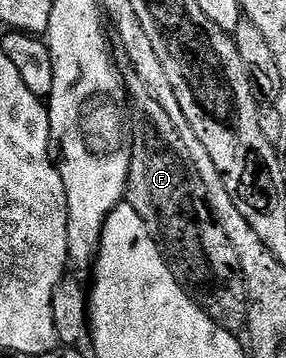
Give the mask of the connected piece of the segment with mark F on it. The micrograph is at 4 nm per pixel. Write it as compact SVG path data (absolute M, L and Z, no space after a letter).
M144 99L143 121L133 128L133 143L131 145L131 165L127 179L126 203L141 214L148 228L157 237L163 257L167 259L169 270L175 276L175 281L186 288L190 296L225 330L236 334L242 333L247 326L247 287L241 274L241 262L237 258L237 250L233 250L233 242L225 234L225 230L215 220L211 212L211 203L207 200L205 182L201 182L201 174L197 174L197 166L185 150L185 142L181 142L181 134L177 134L177 126L157 106L153 99Z

